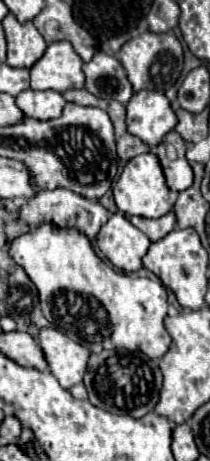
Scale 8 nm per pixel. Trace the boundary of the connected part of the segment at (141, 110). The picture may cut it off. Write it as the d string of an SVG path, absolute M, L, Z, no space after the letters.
M160 91L134 93L134 99L130 99L126 109L128 131L132 135L138 135L150 147L156 147L178 123L170 101Z

